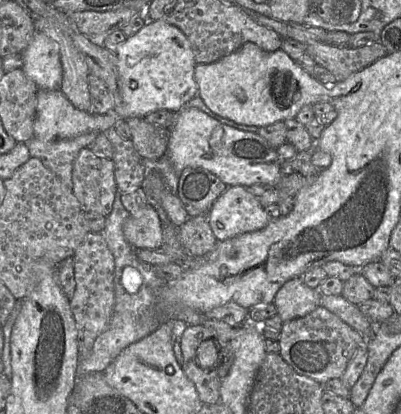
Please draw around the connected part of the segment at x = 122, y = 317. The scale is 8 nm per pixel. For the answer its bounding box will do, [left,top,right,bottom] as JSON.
[76,190,207,378]

